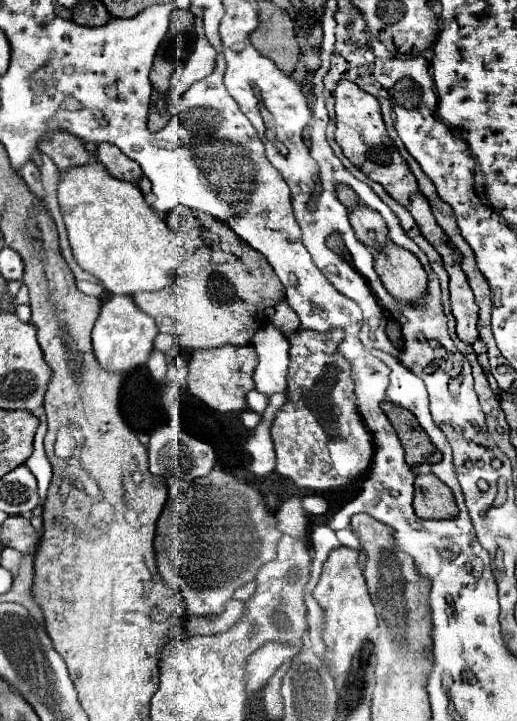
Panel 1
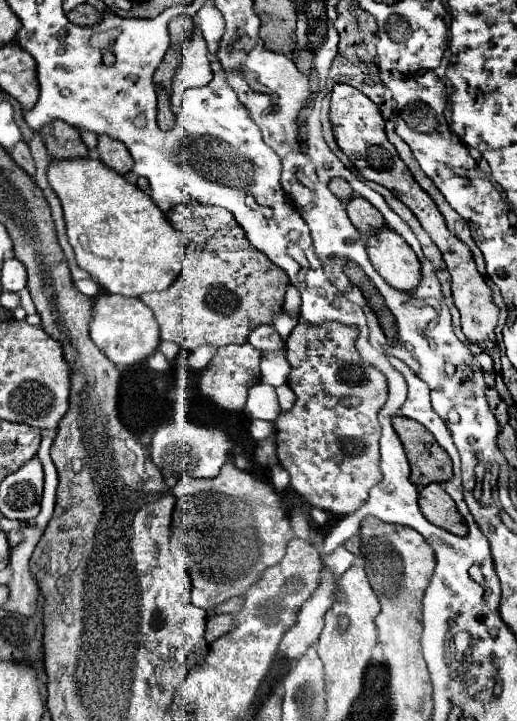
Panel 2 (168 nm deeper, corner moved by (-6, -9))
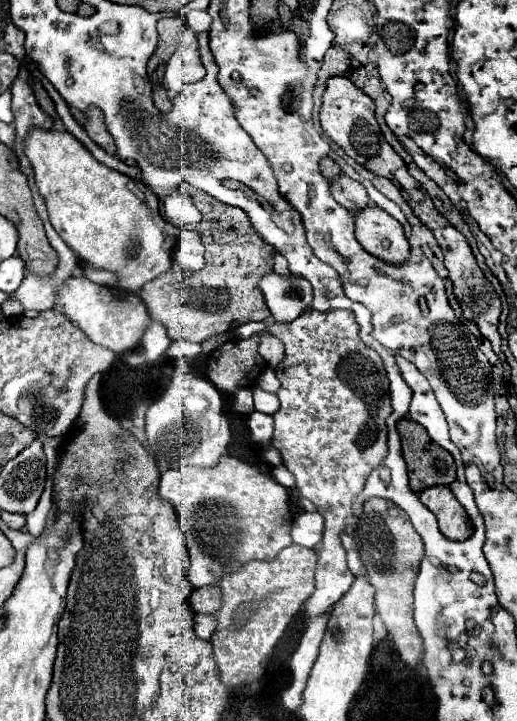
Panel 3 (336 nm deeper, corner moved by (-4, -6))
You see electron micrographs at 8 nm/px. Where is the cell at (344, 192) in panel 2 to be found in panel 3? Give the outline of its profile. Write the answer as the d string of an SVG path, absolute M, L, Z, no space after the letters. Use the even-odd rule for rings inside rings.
M322 158L320 160L320 172L322 172L322 176L324 178L328 178L328 180L334 180L334 178L338 178L340 176L340 166L332 160L332 158Z

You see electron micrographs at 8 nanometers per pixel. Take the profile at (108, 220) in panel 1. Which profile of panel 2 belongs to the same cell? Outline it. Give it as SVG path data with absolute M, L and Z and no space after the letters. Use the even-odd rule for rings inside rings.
M50 159L48 183L62 203L66 235L74 249L78 265L88 271L102 289L126 297L140 297L148 291L164 291L176 281L182 269L186 237L182 231L170 225L166 215L142 189L128 183L122 175L118 175L98 159Z

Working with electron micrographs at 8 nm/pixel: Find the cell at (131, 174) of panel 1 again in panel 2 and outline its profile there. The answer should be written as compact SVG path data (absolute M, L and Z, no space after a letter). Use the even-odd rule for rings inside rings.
M98 137L98 151L100 151L100 161L104 161L116 173L124 175L132 171L132 157L126 145L122 145L122 141L114 141L110 137Z

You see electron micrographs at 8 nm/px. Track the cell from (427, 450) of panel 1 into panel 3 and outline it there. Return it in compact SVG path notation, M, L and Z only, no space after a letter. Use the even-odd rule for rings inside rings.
M414 420L398 422L402 438L402 454L408 464L410 488L420 492L428 486L448 486L456 480L456 466L450 452L434 444L428 432Z

